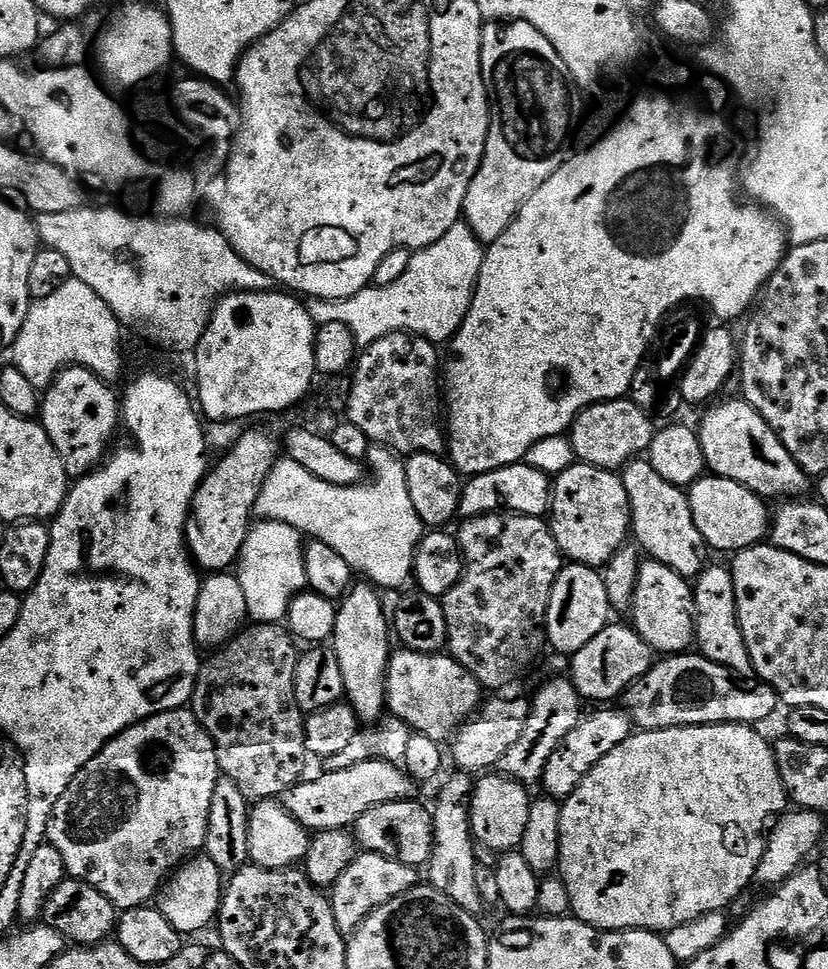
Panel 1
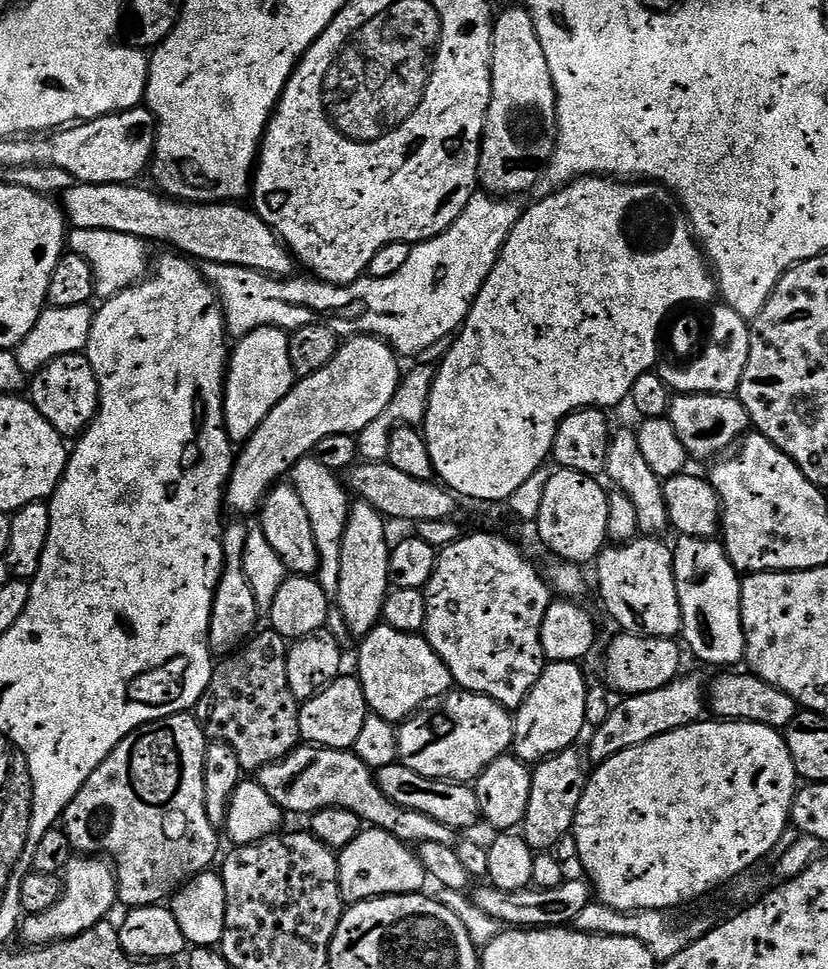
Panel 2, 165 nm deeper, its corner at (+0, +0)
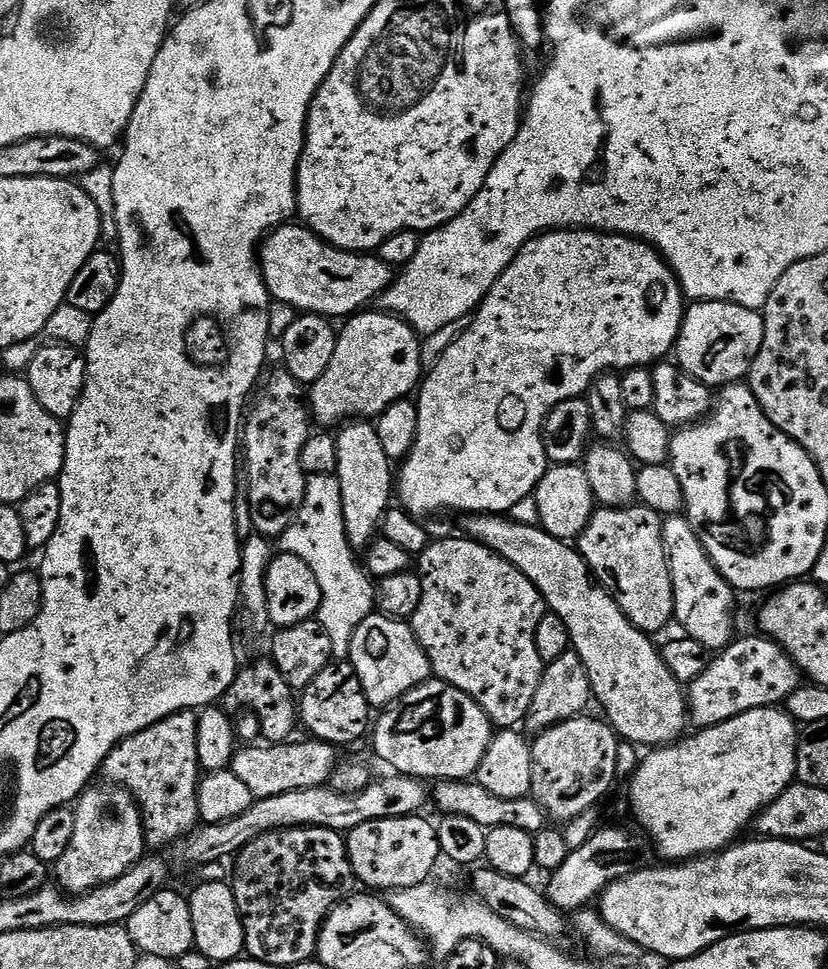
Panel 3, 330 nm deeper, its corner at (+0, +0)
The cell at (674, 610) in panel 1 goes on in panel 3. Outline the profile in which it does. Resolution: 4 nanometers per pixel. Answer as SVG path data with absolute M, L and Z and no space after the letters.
M629 506L626 508L597 507L593 511L586 530L578 537L578 551L580 556L587 562L589 570L597 584L605 588L618 602L622 614L634 625L639 632L657 634L674 620L676 603L674 602L674 590L672 579L668 569L668 555L664 549L662 530L664 520L659 512L643 506Z

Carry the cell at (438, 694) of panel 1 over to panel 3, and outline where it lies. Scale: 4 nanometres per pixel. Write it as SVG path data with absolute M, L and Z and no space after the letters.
M383 614L368 616L366 622L354 630L350 662L358 674L358 682L362 682L362 690L369 705L376 710L383 710L389 704L396 703L432 676L428 655L413 634L411 623L394 620Z

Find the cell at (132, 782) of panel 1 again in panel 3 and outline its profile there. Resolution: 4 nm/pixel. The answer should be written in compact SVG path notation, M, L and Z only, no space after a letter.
M195 711L175 712L154 726L142 730L138 734L126 737L116 749L104 759L102 776L107 783L125 788L136 800L140 814L144 818L146 840L153 849L164 850L175 845L187 836L200 820L196 790L202 779L202 769L198 762L198 716Z

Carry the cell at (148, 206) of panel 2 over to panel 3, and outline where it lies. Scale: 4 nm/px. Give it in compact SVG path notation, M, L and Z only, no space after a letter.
M285 222L279 228L272 229L264 237L259 249L258 259L264 284L269 297L288 308L297 308L300 314L315 314L325 318L348 318L361 310L367 309L371 302L379 301L384 291L392 284L394 269L391 264L382 262L379 255L363 252L347 252L327 244L322 237L314 235L300 222Z

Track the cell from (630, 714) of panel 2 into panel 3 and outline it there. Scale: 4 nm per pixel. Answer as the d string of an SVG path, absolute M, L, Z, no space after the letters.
M763 634L733 639L709 659L708 668L687 685L688 715L697 729L713 728L750 710L780 706L799 688L802 673L786 650Z

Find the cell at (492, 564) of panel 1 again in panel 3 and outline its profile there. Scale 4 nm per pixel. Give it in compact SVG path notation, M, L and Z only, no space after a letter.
M467 538L459 539L433 539L427 550L420 553L418 575L422 582L422 602L418 602L418 610L410 617L412 632L428 655L435 679L445 680L462 690L462 694L474 698L497 729L512 730L527 721L530 702L534 702L534 694L538 694L542 682L546 662L538 654L536 631L546 605L526 574L486 546Z

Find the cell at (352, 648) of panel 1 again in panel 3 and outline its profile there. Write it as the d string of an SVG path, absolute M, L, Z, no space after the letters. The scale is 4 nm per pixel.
M345 423L335 433L335 438L338 466L334 475L342 490L342 518L346 522L346 538L354 550L364 550L377 539L384 513L393 503L394 462L388 457L386 450L382 450L382 441L376 433L375 423Z

